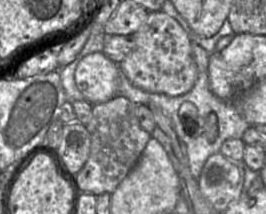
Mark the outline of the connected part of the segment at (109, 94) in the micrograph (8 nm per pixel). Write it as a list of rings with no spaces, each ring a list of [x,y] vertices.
[[[103,52],[88,54],[80,59],[74,79],[84,100],[91,104],[104,103],[118,95],[120,66]]]

